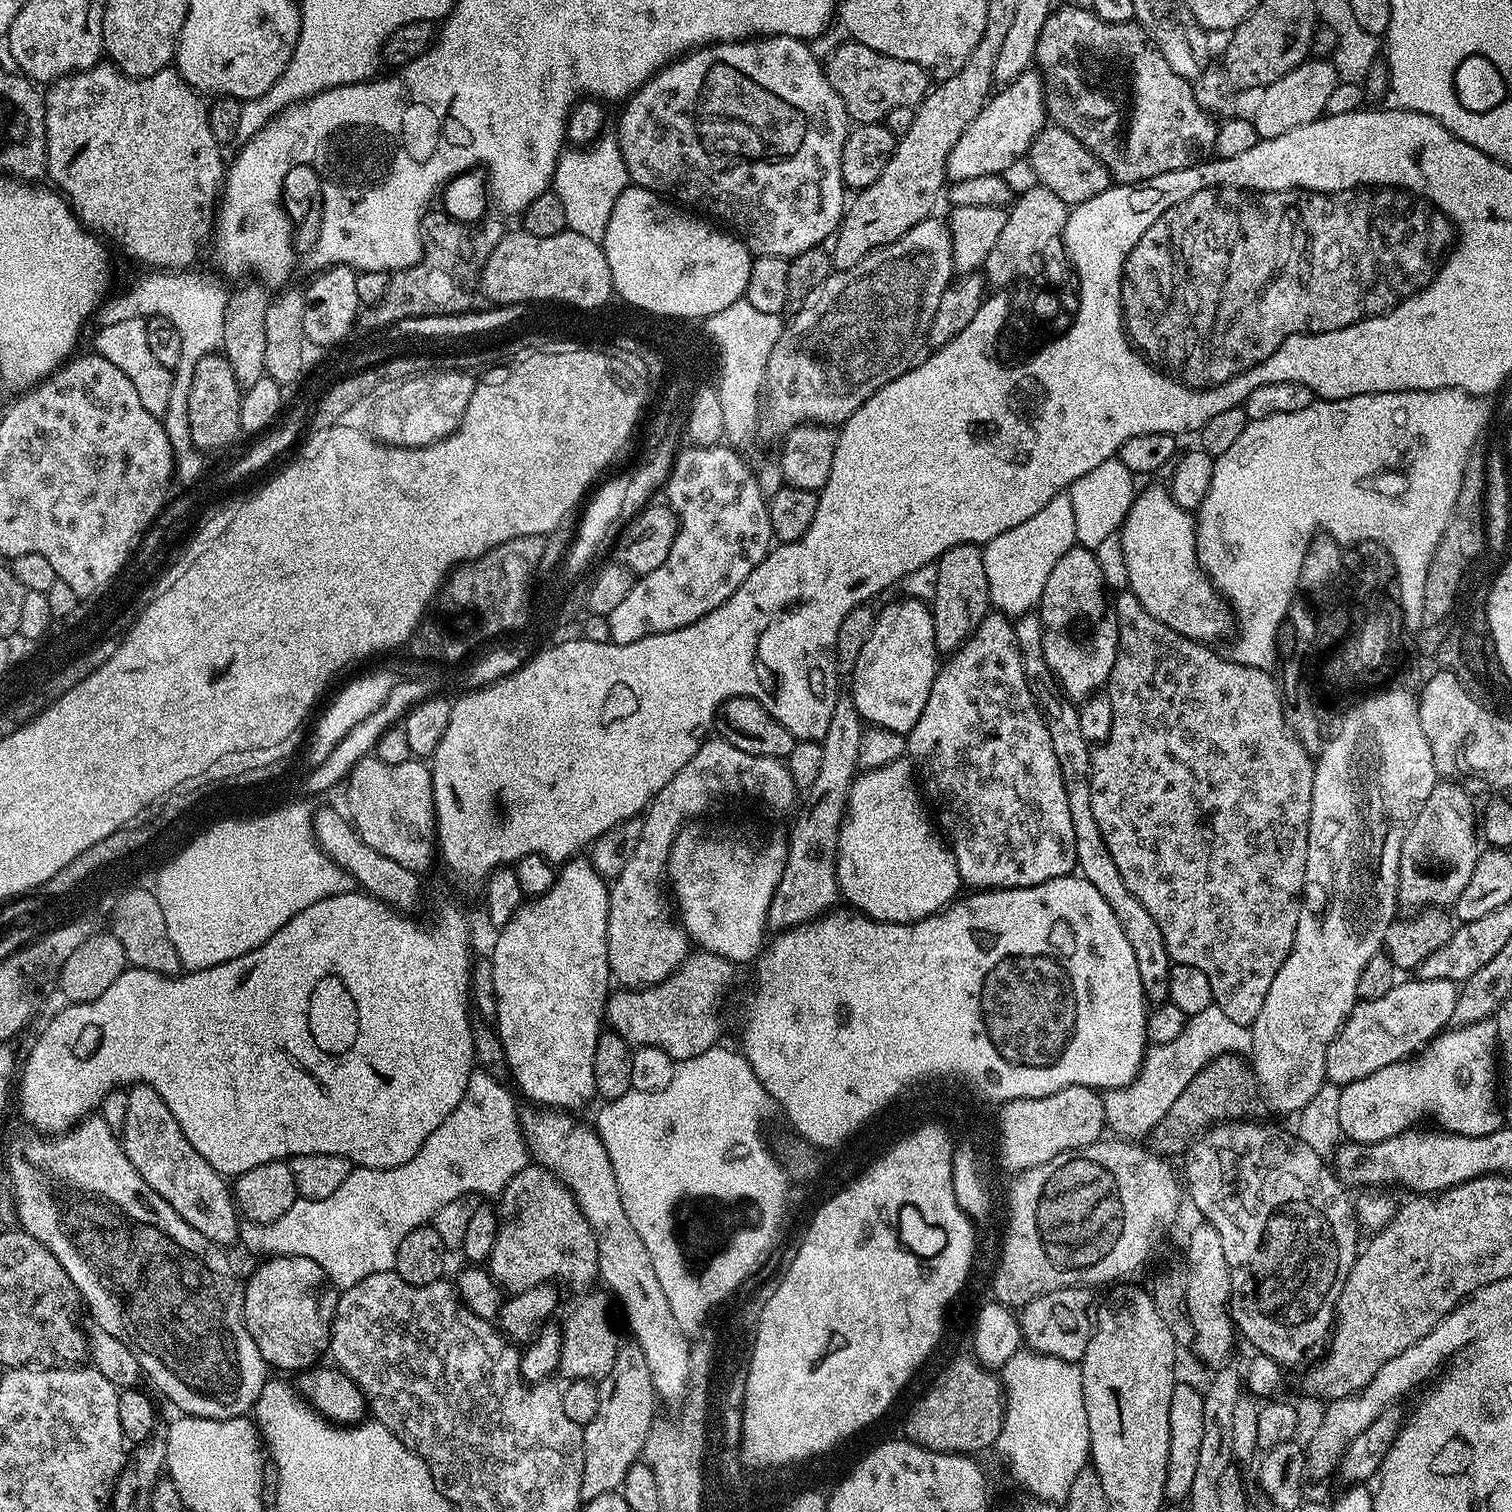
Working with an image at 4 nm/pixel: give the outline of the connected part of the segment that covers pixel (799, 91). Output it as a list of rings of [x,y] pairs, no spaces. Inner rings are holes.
[[[762,36],[697,48],[651,76],[646,84],[628,97],[623,108],[618,139],[622,158],[626,162],[628,179],[635,187],[649,188],[661,197],[671,197],[681,205],[689,204],[684,205],[689,209],[699,210],[701,213],[709,212],[704,214],[709,217],[717,216],[712,217],[717,221],[725,220],[729,224],[725,225],[739,236],[748,251],[756,256],[791,258],[811,248],[819,248],[825,243],[824,239],[827,241],[835,237],[845,214],[843,196],[846,189],[842,178],[842,150],[850,131],[850,117],[838,90],[830,86],[825,65],[811,53],[805,41],[789,36]]]

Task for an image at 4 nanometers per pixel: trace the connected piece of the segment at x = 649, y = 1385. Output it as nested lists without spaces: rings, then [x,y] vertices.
[[[635,1342],[621,1343],[610,1374],[599,1381],[598,1414],[584,1429],[584,1473],[581,1501],[587,1502],[600,1494],[615,1492],[621,1487],[632,1464],[641,1459],[646,1438],[652,1433],[658,1397],[646,1366],[646,1354]]]

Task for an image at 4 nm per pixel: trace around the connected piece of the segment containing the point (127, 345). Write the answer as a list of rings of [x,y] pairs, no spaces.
[[[135,316],[126,318],[126,322],[114,322],[114,326],[100,326],[97,329],[96,337],[92,340],[96,347],[93,348],[95,355],[106,358],[106,362],[114,362],[114,366],[118,366],[118,370],[122,370],[122,374],[130,378],[142,406],[146,406],[150,414],[164,417],[166,406],[170,406],[174,372],[173,369],[162,366],[158,358],[154,358],[154,350],[150,350],[148,320],[143,316]]]

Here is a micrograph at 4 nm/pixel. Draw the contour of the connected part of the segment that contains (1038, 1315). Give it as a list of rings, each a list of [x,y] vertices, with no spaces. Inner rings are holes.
[[[1087,1287],[1059,1288],[1019,1309],[1020,1335],[1023,1343],[1033,1352],[1079,1362],[1084,1359],[1086,1346],[1094,1331],[1094,1308]]]

